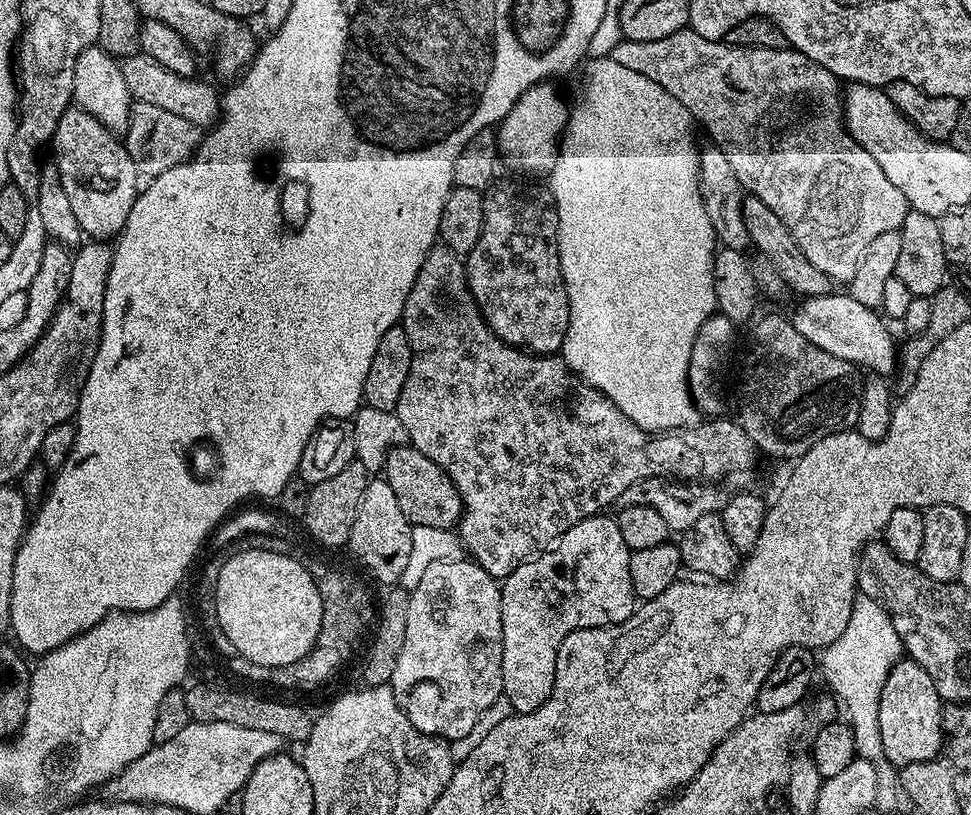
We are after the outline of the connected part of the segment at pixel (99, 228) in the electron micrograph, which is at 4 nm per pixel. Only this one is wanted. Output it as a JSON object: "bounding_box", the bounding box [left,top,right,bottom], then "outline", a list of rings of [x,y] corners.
{"bounding_box":[50,106,142,242],"outline":[[[69,106],[62,118],[58,118],[58,126],[50,141],[50,152],[56,155],[54,163],[62,178],[62,186],[85,237],[96,242],[108,242],[119,237],[126,226],[126,218],[130,218],[130,210],[142,184],[140,173],[124,149],[123,139],[106,130],[106,126],[102,126],[102,122],[98,122],[98,118],[85,108]]]}

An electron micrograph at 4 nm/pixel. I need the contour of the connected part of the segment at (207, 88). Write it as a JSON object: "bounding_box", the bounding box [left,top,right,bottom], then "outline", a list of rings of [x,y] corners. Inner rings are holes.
{"bounding_box":[119,54,222,130],"outline":[[[143,54],[123,57],[119,65],[122,78],[126,78],[126,90],[130,90],[133,101],[154,102],[154,106],[162,106],[162,110],[170,110],[170,114],[179,114],[186,118],[186,122],[194,122],[194,126],[202,130],[211,128],[220,119],[222,96],[219,91],[216,93],[214,85],[192,76],[179,76]]]}

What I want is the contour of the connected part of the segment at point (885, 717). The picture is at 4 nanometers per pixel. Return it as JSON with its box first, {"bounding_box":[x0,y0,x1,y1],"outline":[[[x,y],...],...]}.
{"bounding_box":[878,658,945,766],"outline":[[[902,658],[890,670],[886,682],[882,686],[882,694],[878,704],[878,730],[882,733],[882,750],[885,758],[894,766],[903,766],[910,762],[926,762],[935,760],[941,755],[945,743],[944,710],[938,690],[934,690],[934,678],[918,666],[910,658]]]}

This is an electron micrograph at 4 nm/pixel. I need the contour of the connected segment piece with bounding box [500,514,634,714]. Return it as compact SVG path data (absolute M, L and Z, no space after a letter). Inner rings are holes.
M597 514L570 526L546 552L525 560L500 584L502 686L513 713L533 712L550 698L562 642L574 630L621 624L634 611L630 552L615 519Z

